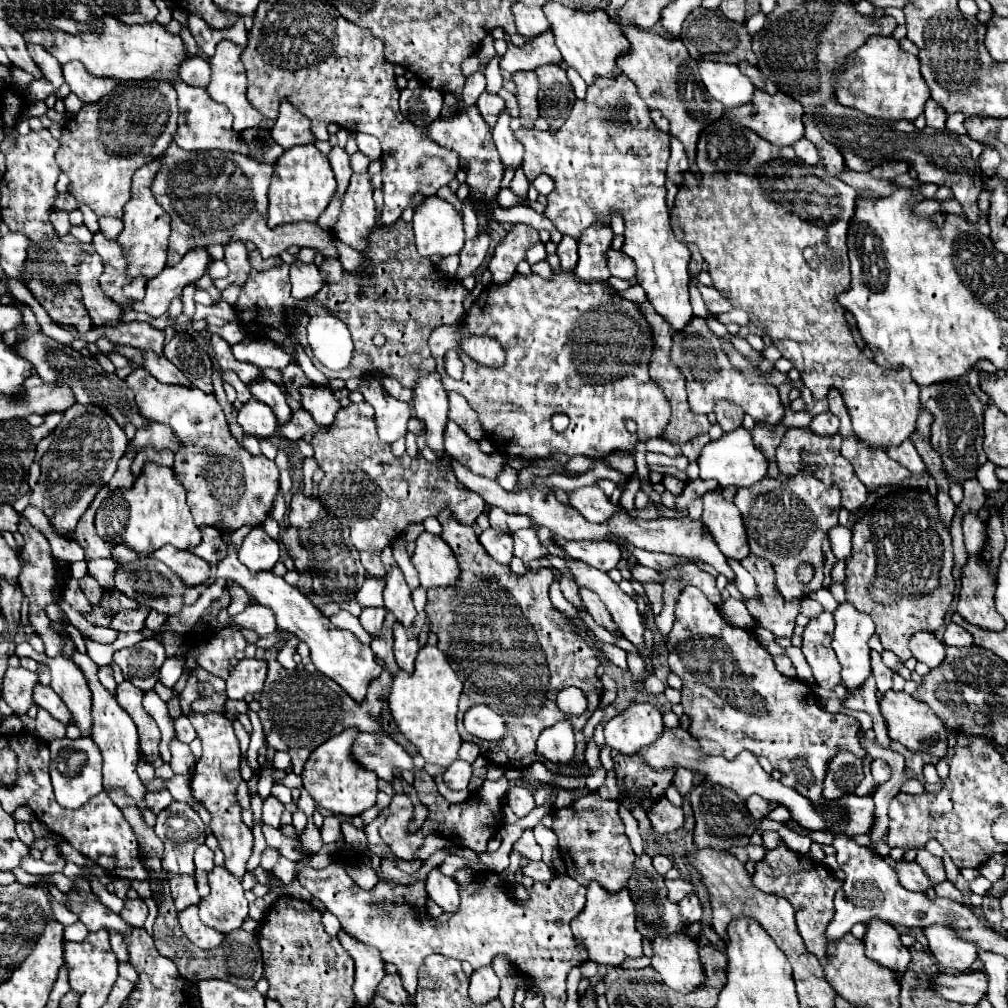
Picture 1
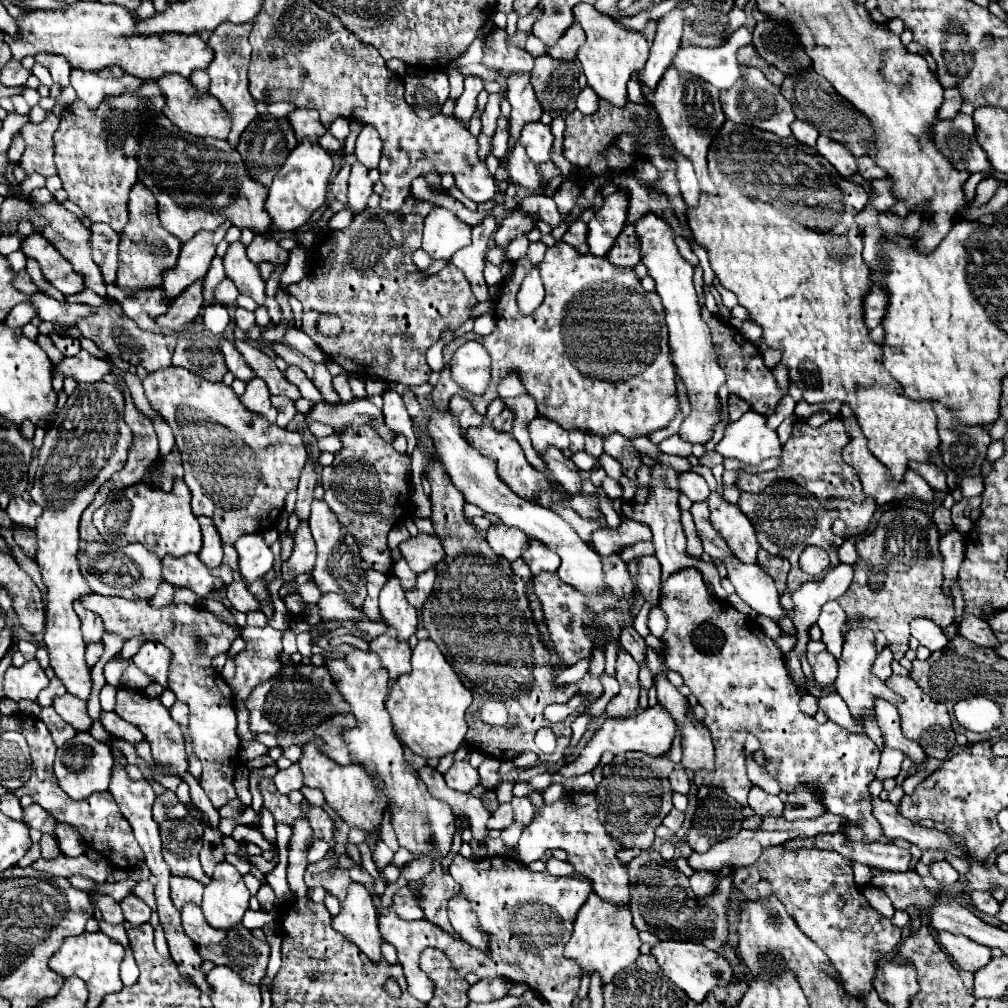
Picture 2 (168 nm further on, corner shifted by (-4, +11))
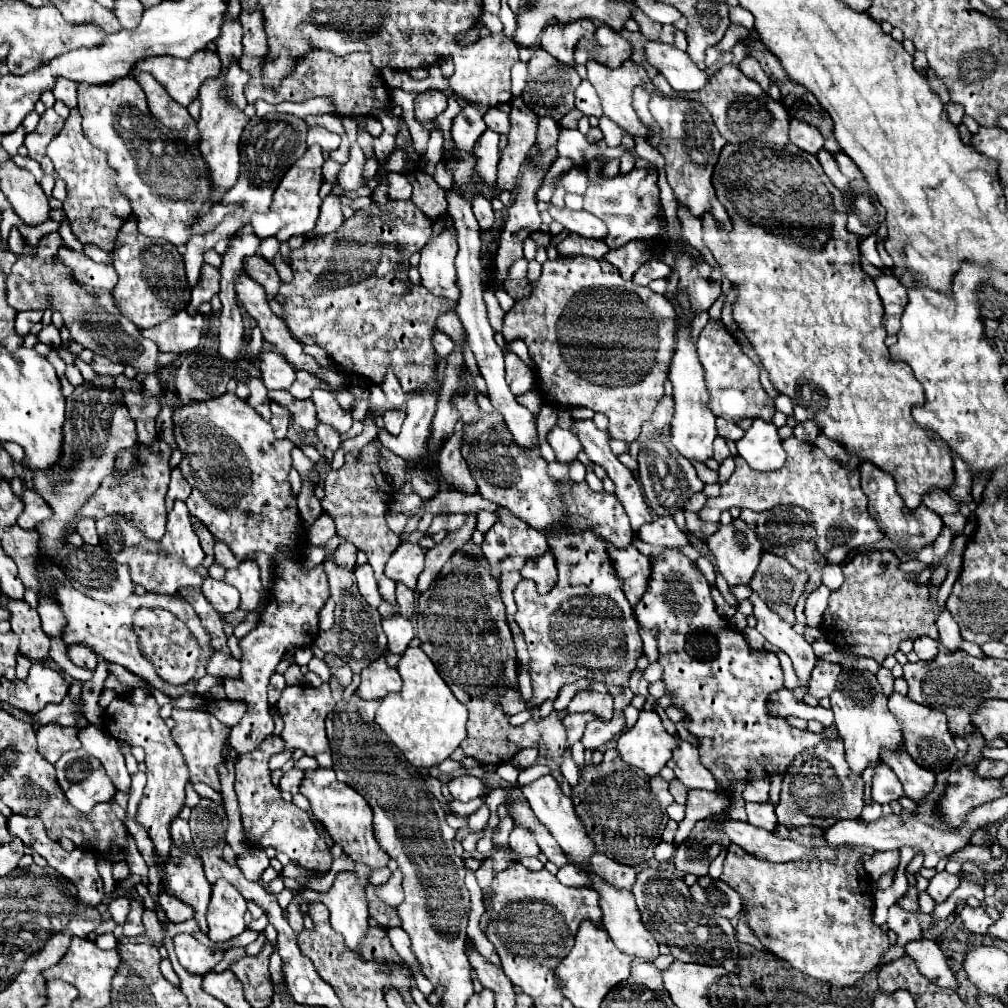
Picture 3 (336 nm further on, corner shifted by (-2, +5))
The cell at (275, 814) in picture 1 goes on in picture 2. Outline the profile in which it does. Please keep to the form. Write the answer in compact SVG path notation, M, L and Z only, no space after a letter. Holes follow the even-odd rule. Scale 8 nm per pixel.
M297 764L289 766L287 770L279 770L273 780L281 794L289 794L291 790L301 790L301 786L303 786L303 774Z

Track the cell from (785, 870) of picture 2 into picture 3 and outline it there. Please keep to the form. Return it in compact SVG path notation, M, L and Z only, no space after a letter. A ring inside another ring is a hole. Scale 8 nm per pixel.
M777 826L775 834L781 838L791 838L793 842L805 846L807 854L795 862L763 862L747 854L743 848L731 844L721 880L729 884L743 900L747 926L753 930L753 934L763 942L763 946L773 952L777 958L787 960L795 970L813 976L817 980L829 982L833 986L845 988L853 986L857 980L861 980L865 974L869 974L873 968L877 968L879 960L891 946L887 940L887 934L879 926L873 924L873 880L867 878L867 872L863 870L863 856L873 854L873 850L867 846L831 846L823 838L823 828L815 826L799 826L799 828L785 828Z

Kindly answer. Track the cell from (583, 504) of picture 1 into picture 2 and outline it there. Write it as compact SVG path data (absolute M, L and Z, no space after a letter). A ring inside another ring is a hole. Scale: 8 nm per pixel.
M549 448L545 456L541 456L549 470L555 474L557 482L565 488L569 494L581 494L581 470L575 466L571 458L565 458L563 452L557 448Z

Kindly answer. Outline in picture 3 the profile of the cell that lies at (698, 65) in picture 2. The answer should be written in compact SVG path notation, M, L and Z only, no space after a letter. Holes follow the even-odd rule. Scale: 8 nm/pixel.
M647 42L645 58L647 64L661 72L677 92L701 90L709 82L709 76L691 62L689 54L671 44Z

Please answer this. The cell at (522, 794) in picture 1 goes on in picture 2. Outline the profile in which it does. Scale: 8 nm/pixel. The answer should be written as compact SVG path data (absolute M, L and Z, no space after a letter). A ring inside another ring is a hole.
M523 796L523 798L513 798L511 800L511 806L513 806L513 812L515 812L515 820L517 822L523 822L523 824L529 824L533 820L533 802Z

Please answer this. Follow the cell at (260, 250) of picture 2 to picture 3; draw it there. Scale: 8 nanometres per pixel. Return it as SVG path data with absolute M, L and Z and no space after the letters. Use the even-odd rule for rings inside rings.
M257 254L257 256L243 260L243 270L247 276L251 276L255 282L259 282L265 288L267 300L271 300L277 294L281 280L279 280L279 274L271 262L267 262L265 258L261 258Z

